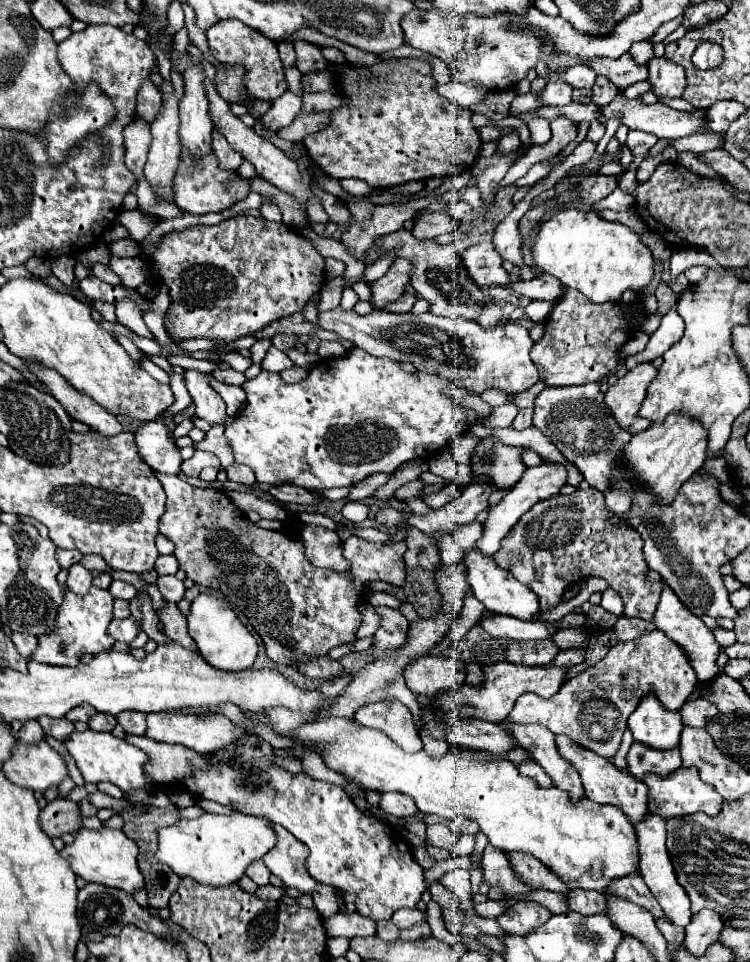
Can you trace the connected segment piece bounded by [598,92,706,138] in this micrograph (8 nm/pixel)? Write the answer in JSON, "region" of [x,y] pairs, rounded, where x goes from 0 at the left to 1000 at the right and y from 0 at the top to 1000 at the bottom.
{"region":[[[824,96],[824,100],[813,108],[797,110],[797,116],[805,123],[824,121],[840,135],[867,137],[877,143],[912,143],[941,133],[939,129],[933,129],[933,114],[917,119],[899,114],[883,106],[861,110],[853,104],[832,102],[829,96]]]}

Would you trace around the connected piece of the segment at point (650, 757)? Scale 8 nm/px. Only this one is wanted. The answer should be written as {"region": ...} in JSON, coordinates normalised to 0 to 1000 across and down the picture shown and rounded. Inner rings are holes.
{"region":[[[851,771],[840,775],[835,792],[837,792],[837,802],[848,811],[859,811],[859,805],[864,802],[877,805],[877,807],[891,807],[909,796],[904,778],[901,780],[869,780]]]}

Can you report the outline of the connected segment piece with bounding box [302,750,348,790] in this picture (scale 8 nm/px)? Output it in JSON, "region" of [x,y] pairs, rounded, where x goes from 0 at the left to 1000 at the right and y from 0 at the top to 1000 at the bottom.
{"region":[[[405,780],[403,795],[405,804],[417,810],[440,813],[445,816],[452,816],[461,821],[464,813],[459,810],[460,808],[436,798],[425,784],[413,782],[412,780]]]}

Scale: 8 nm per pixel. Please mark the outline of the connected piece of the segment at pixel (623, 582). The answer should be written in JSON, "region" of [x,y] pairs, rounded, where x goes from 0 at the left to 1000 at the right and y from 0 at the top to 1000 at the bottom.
{"region":[[[795,507],[768,509],[765,514],[739,514],[733,518],[720,520],[715,526],[704,530],[704,534],[699,534],[699,538],[693,538],[693,543],[688,543],[688,547],[677,553],[677,559],[672,559],[667,572],[659,576],[659,584],[669,593],[680,595],[691,605],[704,609],[720,622],[723,636],[736,634],[739,630],[747,628],[755,609],[781,603],[784,599],[800,599],[827,617],[832,626],[832,640],[869,647],[885,607],[880,603],[867,605],[861,599],[864,586],[856,576],[853,555],[848,551],[840,551],[837,547],[813,545],[816,536],[819,532],[808,528],[805,514],[797,511]]]}

